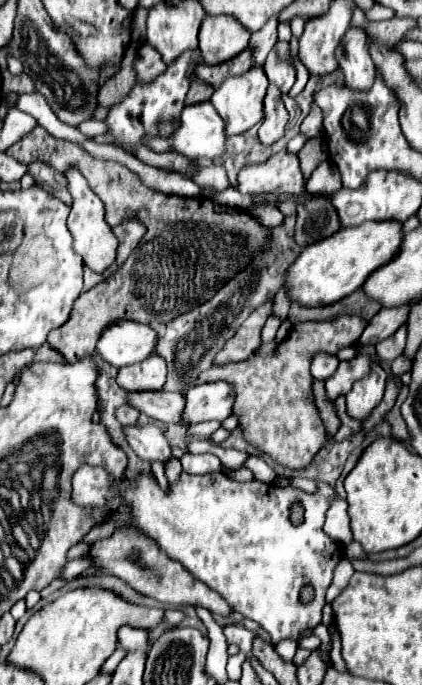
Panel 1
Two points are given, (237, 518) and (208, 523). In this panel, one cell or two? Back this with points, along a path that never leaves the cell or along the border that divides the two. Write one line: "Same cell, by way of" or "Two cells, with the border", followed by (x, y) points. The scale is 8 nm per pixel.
Same cell, by way of (222, 524)

